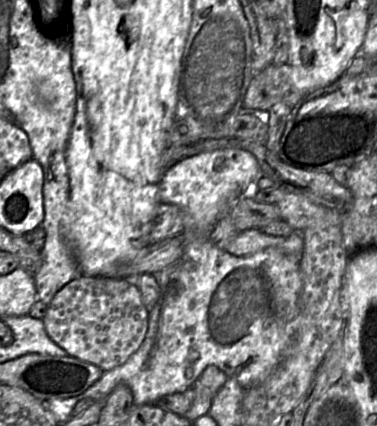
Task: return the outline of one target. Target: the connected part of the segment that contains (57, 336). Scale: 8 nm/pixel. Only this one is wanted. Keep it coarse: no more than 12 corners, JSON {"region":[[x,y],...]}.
{"region":[[79,276],[43,321],[69,356],[109,371],[149,313],[132,279]]}

